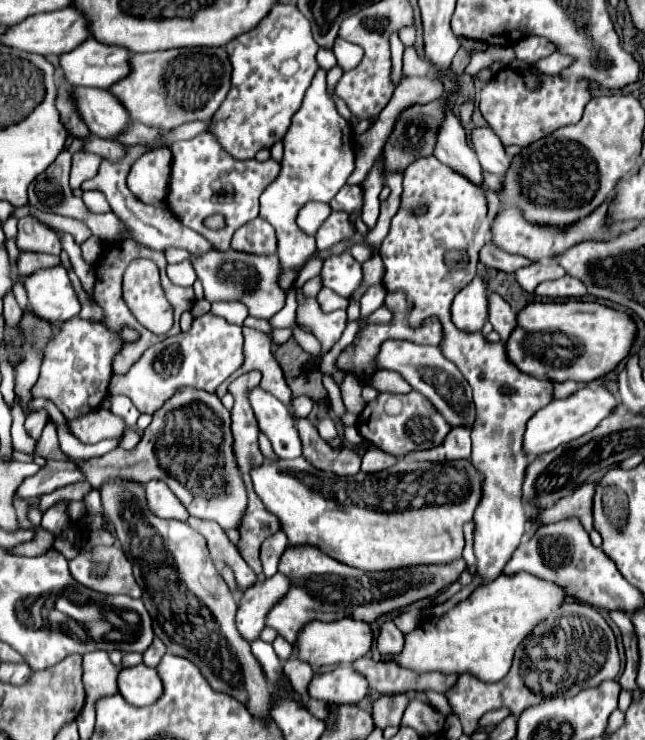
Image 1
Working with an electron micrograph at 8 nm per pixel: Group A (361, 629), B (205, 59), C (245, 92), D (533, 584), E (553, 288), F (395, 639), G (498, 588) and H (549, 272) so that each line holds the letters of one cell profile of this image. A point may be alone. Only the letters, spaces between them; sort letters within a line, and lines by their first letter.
A
B
C
D G
E
F
H

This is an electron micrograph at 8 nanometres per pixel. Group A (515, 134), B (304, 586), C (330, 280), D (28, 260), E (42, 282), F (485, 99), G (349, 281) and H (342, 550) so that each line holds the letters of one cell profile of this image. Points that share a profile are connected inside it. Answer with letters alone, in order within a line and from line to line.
A F
B
C G
D
E
H

